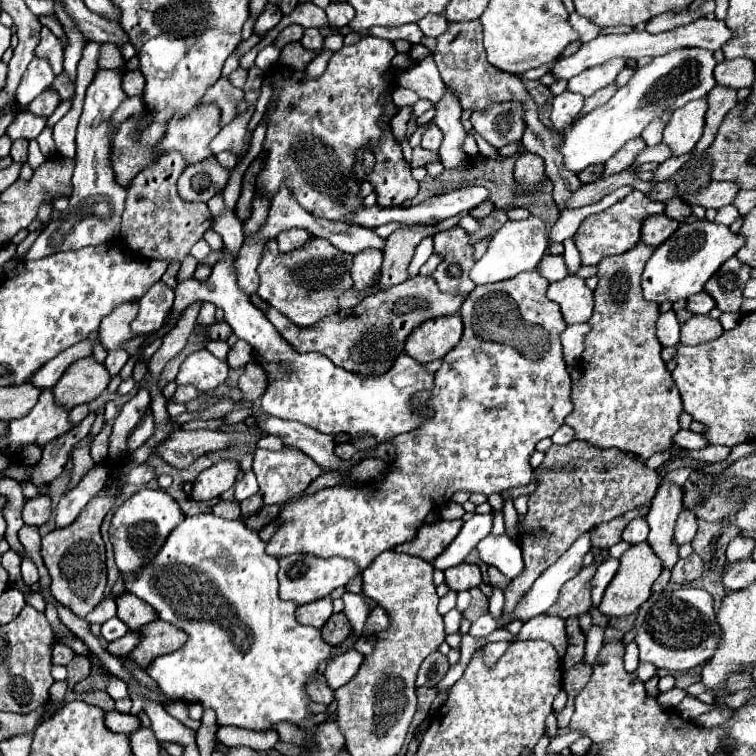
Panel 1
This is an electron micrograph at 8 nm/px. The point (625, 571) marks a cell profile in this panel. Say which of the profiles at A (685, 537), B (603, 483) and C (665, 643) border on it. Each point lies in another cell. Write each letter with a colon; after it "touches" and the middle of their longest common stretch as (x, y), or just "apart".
A: apart
B: apart
C: touches (644, 601)

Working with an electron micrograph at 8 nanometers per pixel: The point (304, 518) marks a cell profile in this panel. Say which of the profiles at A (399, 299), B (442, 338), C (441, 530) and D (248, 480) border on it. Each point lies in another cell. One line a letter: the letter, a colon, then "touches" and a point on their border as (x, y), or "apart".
A: touches (462, 303)
B: touches (460, 336)
C: touches (411, 539)
D: apart

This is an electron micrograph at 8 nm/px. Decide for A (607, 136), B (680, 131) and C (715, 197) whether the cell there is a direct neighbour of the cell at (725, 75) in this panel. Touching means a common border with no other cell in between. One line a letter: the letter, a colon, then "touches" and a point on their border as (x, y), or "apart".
A: touches (713, 74)
B: apart
C: apart

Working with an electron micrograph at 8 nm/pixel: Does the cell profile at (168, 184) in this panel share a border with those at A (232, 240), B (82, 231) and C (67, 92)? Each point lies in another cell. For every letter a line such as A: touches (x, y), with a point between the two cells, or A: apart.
A: touches (210, 213)
B: touches (121, 214)
C: apart

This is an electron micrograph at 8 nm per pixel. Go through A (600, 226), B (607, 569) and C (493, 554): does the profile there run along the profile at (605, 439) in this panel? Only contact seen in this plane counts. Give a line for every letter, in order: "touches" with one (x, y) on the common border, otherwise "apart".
A: touches (618, 253)
B: apart
C: apart

